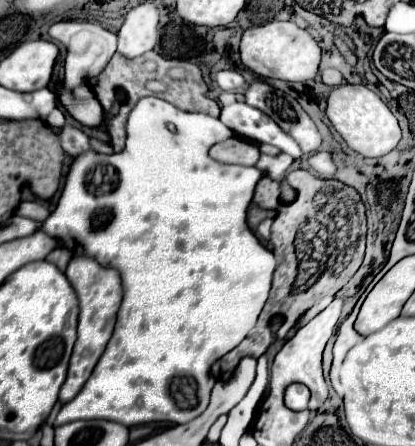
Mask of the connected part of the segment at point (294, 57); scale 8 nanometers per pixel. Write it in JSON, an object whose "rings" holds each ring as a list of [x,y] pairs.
{"rings":[[[266,22],[248,28],[240,40],[242,64],[262,78],[278,78],[288,82],[306,82],[316,76],[320,64],[320,46],[308,30],[298,28],[294,22]]]}

